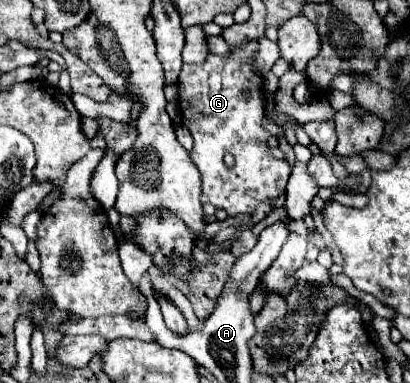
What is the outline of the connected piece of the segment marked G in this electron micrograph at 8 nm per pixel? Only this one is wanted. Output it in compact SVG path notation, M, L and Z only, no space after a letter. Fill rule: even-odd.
M257 41L231 49L229 57L207 55L203 65L183 65L177 79L183 123L191 131L191 161L201 173L201 201L225 209L229 215L251 215L259 201L277 199L287 185L291 167L269 155L269 133L263 129L265 87L251 69ZM231 153L235 165L227 167L223 157Z

